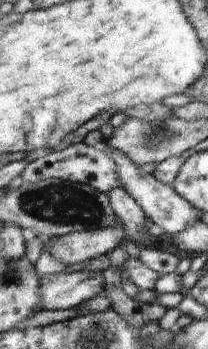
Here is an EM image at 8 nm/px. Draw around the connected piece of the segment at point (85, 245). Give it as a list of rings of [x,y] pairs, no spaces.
[[[116,218],[114,227],[96,231],[78,231],[60,237],[52,237],[44,243],[55,261],[66,266],[91,261],[100,255],[109,255],[125,238],[123,223]]]

